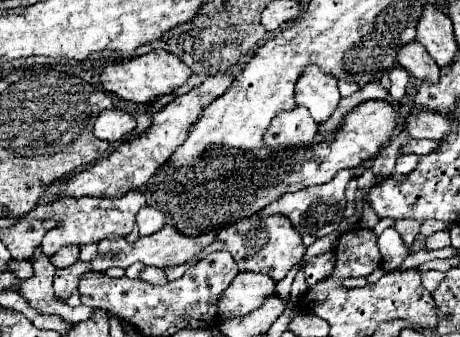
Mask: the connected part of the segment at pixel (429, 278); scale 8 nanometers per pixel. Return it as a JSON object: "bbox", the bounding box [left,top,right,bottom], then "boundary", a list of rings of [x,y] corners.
{"bbox":[424,270,444,292],"boundary":[[[430,270],[430,272],[424,272],[424,288],[428,288],[430,292],[434,292],[434,288],[444,280],[444,274],[442,272],[436,272],[436,270]]]}

